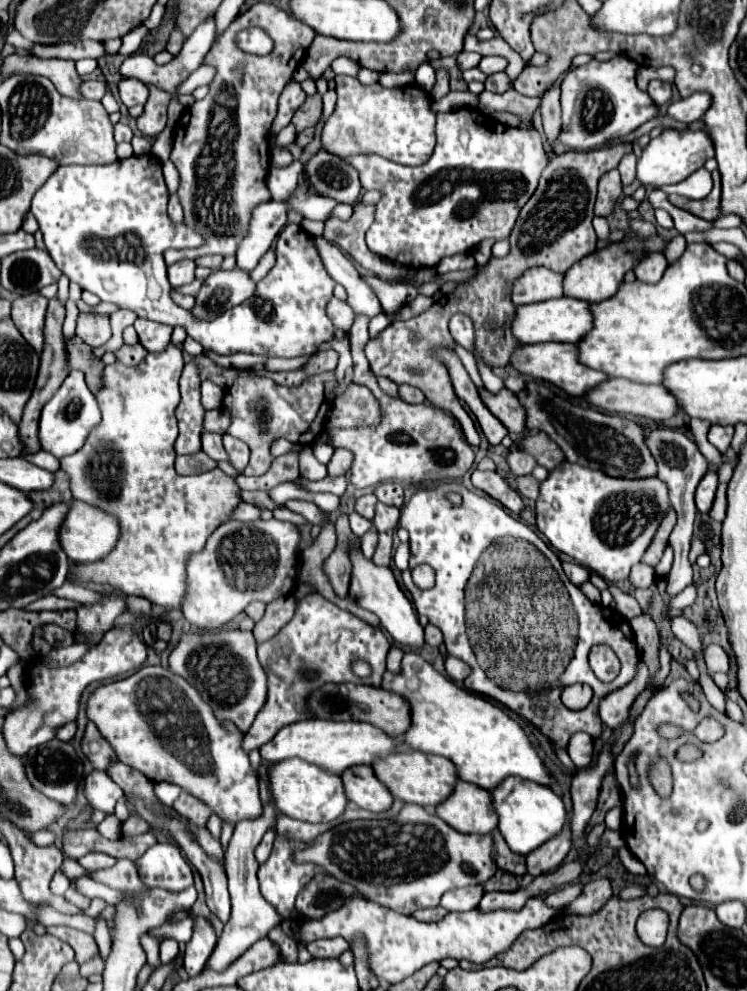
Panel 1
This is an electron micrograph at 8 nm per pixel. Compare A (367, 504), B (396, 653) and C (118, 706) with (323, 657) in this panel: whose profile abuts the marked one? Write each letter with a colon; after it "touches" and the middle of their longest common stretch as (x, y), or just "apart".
A: apart
B: touches (386, 657)
C: touches (241, 745)

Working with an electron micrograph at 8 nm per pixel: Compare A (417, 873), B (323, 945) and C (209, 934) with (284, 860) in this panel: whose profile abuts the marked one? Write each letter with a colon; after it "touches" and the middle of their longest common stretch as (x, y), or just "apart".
A: touches (303, 862)
B: apart
C: apart

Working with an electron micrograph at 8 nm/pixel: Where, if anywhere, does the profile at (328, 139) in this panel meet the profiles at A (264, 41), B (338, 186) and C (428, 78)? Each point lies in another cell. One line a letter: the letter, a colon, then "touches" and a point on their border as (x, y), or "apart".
A: apart
B: touches (333, 153)
C: touches (422, 88)

